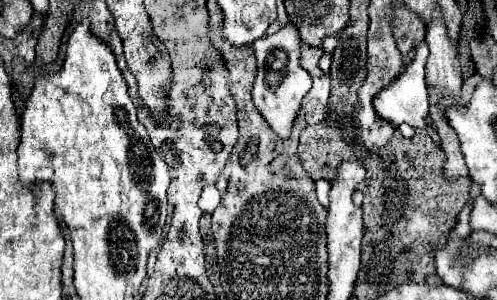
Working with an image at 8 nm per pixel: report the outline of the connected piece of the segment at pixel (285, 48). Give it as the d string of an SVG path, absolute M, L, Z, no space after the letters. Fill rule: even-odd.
M286 24L282 30L278 30L272 36L266 36L262 40L256 40L254 44L254 54L258 60L258 76L254 82L254 90L252 90L252 102L258 108L258 112L264 116L266 124L282 138L286 140L292 132L292 124L298 116L300 110L300 102L302 98L308 94L308 90L312 88L312 76L298 64L300 58L300 36L298 30L294 28L294 24ZM274 50L282 50L288 56L286 68L280 72L274 72L272 62L274 62Z

